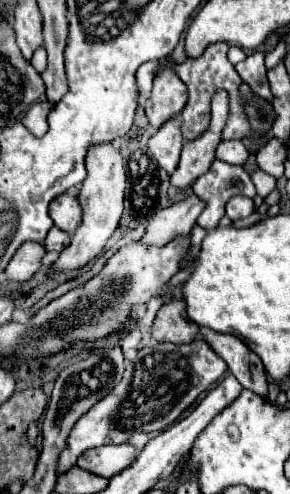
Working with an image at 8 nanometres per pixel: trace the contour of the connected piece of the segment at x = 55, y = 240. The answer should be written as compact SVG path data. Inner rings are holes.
M53 227L45 237L45 249L47 251L63 251L71 243L71 235L61 231L59 227Z

